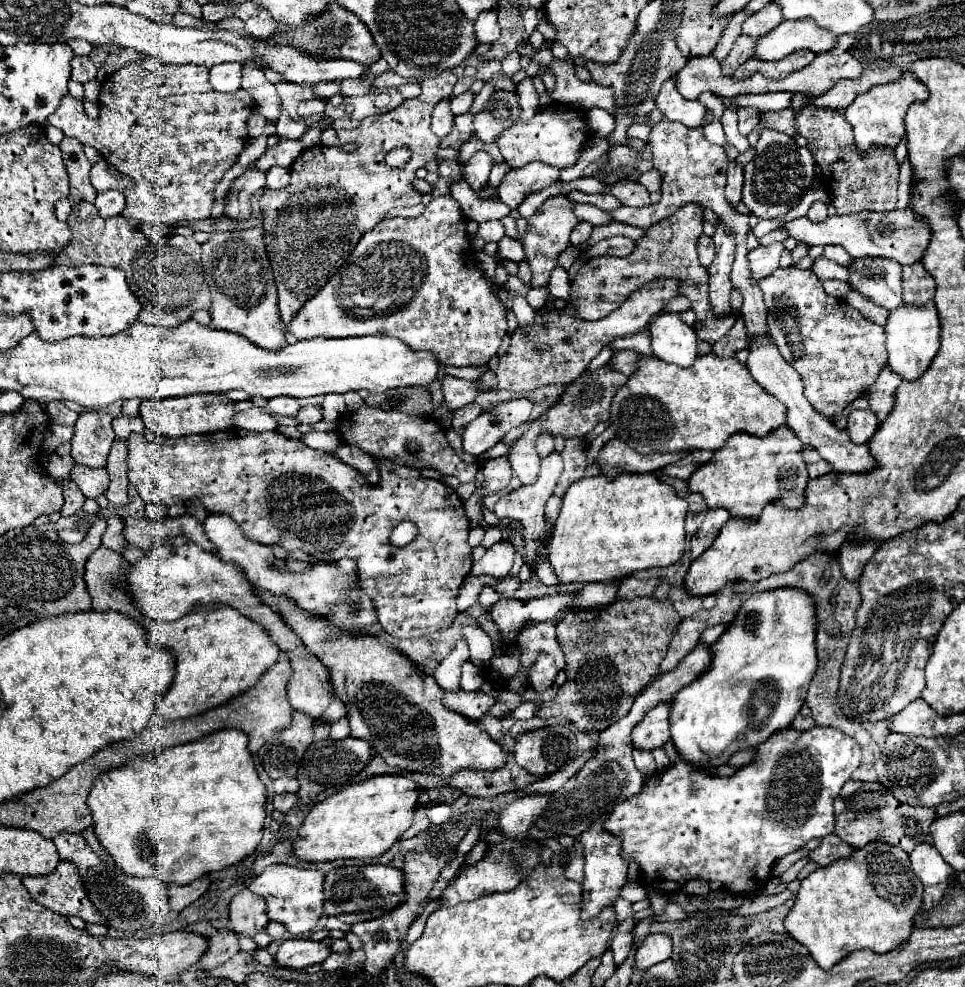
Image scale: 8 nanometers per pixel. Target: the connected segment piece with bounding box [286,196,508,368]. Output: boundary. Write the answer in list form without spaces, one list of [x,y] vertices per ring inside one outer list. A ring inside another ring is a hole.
[[[440,196],[440,198],[434,198],[422,216],[418,218],[388,218],[388,220],[382,220],[378,224],[378,228],[366,232],[360,242],[356,244],[356,248],[352,250],[350,258],[346,260],[344,268],[340,268],[336,274],[334,274],[334,280],[328,280],[326,288],[322,288],[322,292],[318,292],[318,296],[314,296],[314,300],[306,302],[306,306],[294,316],[294,320],[286,326],[290,328],[290,332],[298,338],[298,340],[304,340],[304,338],[316,338],[316,336],[322,336],[322,338],[348,338],[348,336],[394,336],[398,340],[402,340],[404,344],[408,344],[414,352],[430,352],[436,356],[436,360],[440,364],[446,364],[446,366],[474,366],[474,368],[484,368],[488,366],[488,360],[498,352],[500,348],[500,342],[502,338],[506,336],[506,308],[502,302],[498,302],[498,298],[492,294],[490,290],[490,284],[488,280],[478,272],[476,264],[474,264],[474,250],[470,246],[470,240],[468,240],[468,234],[466,234],[466,220],[460,212],[460,206],[454,198],[450,196]]]

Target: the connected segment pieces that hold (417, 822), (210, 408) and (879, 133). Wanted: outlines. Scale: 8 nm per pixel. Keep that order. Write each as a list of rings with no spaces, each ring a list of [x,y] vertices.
[[[430,806],[421,807],[417,809],[416,816],[414,816],[414,822],[412,822],[412,826],[404,832],[404,838],[412,838],[412,836],[418,836],[420,832],[426,832],[430,826],[432,826],[432,822],[430,822],[430,818],[428,818],[428,811]]]
[[[194,394],[184,398],[166,398],[166,400],[142,400],[140,418],[146,428],[156,436],[188,436],[188,434],[210,434],[218,430],[232,428],[234,402],[226,394]]]
[[[904,72],[900,80],[892,84],[880,84],[872,86],[868,92],[858,94],[854,102],[844,110],[846,120],[854,128],[854,140],[860,152],[866,152],[872,144],[880,146],[898,146],[900,138],[904,136],[904,116],[908,110],[908,104],[914,100],[926,100],[928,88],[924,82],[920,82],[912,72]]]

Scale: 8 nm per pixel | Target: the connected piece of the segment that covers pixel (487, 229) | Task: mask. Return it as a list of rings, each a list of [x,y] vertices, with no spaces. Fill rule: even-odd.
[[[494,220],[494,222],[482,222],[478,226],[478,236],[484,238],[486,242],[498,242],[504,236],[504,226]]]

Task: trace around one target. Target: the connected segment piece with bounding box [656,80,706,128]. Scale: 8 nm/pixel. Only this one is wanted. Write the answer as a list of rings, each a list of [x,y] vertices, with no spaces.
[[[666,80],[656,96],[656,108],[664,114],[666,120],[678,120],[690,128],[702,126],[706,106],[698,100],[686,100],[682,94],[674,88],[672,80]]]

